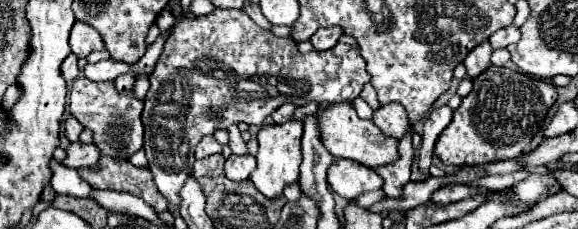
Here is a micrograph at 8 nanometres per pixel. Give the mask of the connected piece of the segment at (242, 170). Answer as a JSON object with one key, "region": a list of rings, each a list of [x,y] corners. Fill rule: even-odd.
{"region":[[[230,155],[224,165],[224,173],[232,181],[246,181],[250,173],[256,169],[256,159],[252,155]]]}

